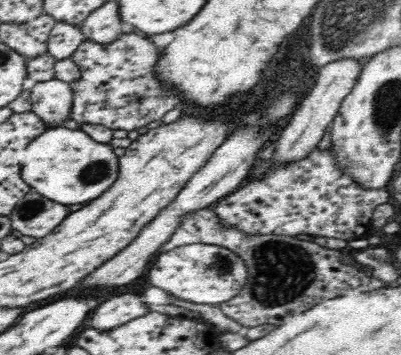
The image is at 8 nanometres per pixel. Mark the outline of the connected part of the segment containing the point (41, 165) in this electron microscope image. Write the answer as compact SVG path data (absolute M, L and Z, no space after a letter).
M65 126L48 128L36 137L27 147L23 160L21 177L39 195L60 204L85 204L113 185L118 177L119 158L113 152L112 144L98 143L83 130L71 130Z

